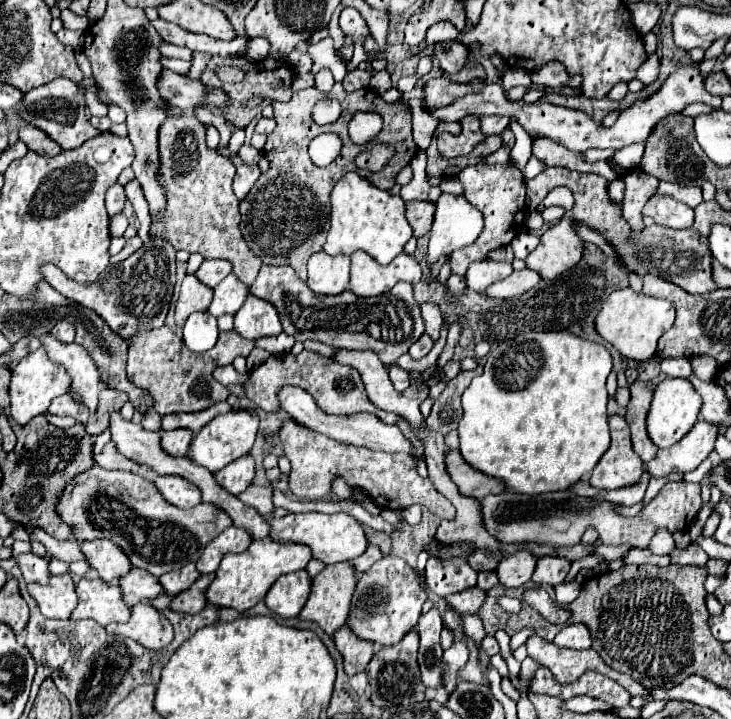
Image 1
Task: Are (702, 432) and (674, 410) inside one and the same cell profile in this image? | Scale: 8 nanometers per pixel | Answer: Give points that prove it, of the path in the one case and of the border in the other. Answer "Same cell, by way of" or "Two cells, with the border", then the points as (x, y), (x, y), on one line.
Two cells, with the border (657, 449), (671, 448), (674, 444), (677, 444), (690, 432), (698, 420)

